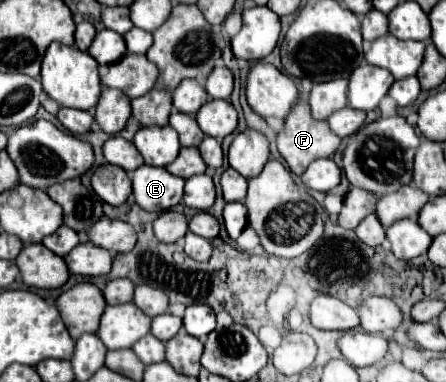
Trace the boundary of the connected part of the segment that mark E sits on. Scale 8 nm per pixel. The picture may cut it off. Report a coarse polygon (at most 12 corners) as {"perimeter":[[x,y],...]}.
{"perimeter":[[166,168],[134,170],[134,202],[164,212],[182,200],[184,180]]}

